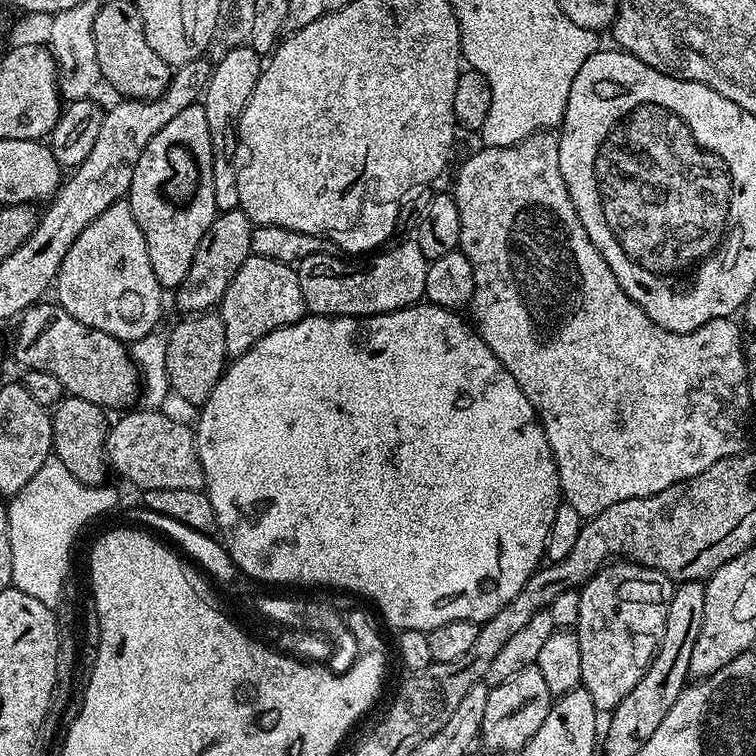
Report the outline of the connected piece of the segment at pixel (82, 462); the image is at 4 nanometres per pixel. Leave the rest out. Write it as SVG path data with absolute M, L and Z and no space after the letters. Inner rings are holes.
M65 395L64 399L51 409L52 418L52 450L55 459L62 462L62 466L66 466L66 470L70 470L70 474L74 474L74 478L78 478L80 484L103 485L104 468L106 469L106 453L104 451L104 441L108 438L108 429L110 420L107 420L105 409L99 408L94 402L86 402L77 396Z

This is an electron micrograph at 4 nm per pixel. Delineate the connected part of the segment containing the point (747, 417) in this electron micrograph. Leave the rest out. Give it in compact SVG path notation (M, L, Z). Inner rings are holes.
M545 130L543 132L536 132L533 136L527 136L525 140L518 142L514 146L506 146L505 148L481 147L481 152L474 153L473 156L461 166L460 173L456 176L456 189L451 189L450 195L456 200L459 221L462 222L459 251L464 252L466 258L470 258L470 267L474 270L474 294L472 295L472 303L470 305L470 313L472 312L472 316L470 315L471 323L474 325L478 335L482 338L482 342L486 342L486 346L490 346L490 350L496 355L498 362L502 362L502 366L506 366L506 370L510 370L510 374L514 374L514 378L518 382L522 394L526 394L528 401L535 406L536 415L539 416L541 424L544 425L544 433L550 442L550 450L556 459L556 469L558 470L558 478L560 479L560 490L563 503L572 506L581 518L591 518L598 514L602 514L602 510L606 510L606 506L614 506L614 502L626 502L630 498L653 496L662 490L666 490L670 486L674 486L678 482L689 480L698 474L702 474L710 466L714 466L714 462L718 462L722 458L738 456L741 452L749 451L748 431L752 428L752 408L754 408L754 402L750 398L750 386L748 385L746 340L745 337L740 337L742 328L737 321L737 325L735 324L735 319L723 316L722 318L711 320L702 326L698 326L693 332L671 332L662 326L658 326L658 322L654 322L650 319L646 314L646 310L642 310L642 306L638 306L638 302L634 302L630 298L630 294L626 294L626 290L622 290L622 286L618 286L618 278L614 278L610 266L606 266L606 258L602 258L602 254L594 246L594 242L590 242L590 234L586 234L586 226L582 226L582 222L574 210L574 202L570 198L570 194L566 190L566 182L562 178L562 166L558 166L559 145L559 135L557 135L555 131Z

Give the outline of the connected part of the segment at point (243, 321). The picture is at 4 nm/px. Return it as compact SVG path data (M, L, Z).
M248 256L246 262L238 266L238 274L234 274L230 286L226 286L226 294L218 305L218 315L222 318L222 326L226 326L226 350L232 358L246 354L246 350L266 338L266 334L287 324L297 324L304 319L306 309L296 268L274 262L274 258Z

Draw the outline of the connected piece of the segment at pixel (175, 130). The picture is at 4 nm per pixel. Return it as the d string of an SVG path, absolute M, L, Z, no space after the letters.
M193 106L182 110L173 120L166 122L166 126L162 126L154 138L150 138L150 146L142 150L142 158L138 158L138 166L134 166L134 182L130 182L126 199L146 238L146 250L150 250L150 266L154 266L154 278L158 278L161 289L174 290L186 278L190 262L194 262L194 250L198 250L202 234L210 230L218 214L214 202L210 126L206 122L203 107Z

